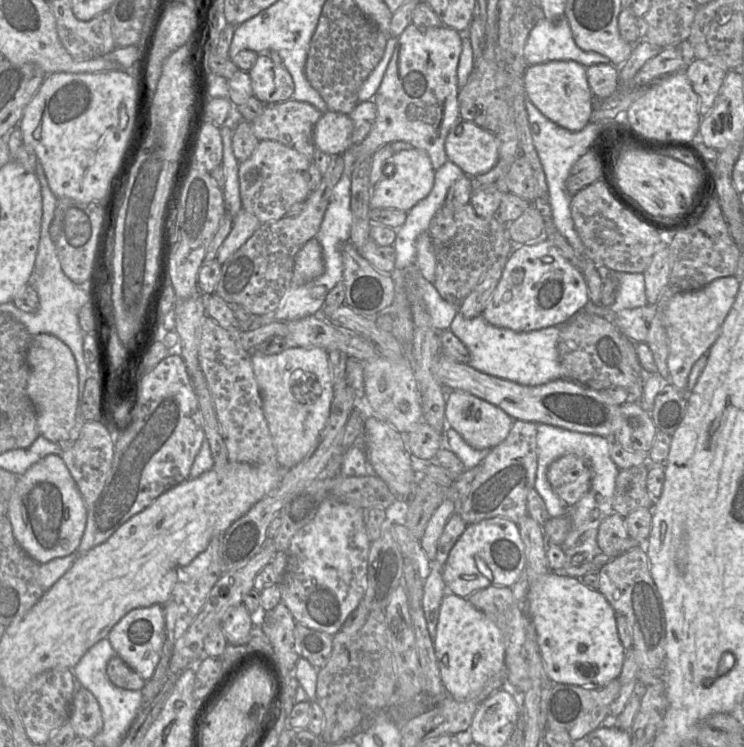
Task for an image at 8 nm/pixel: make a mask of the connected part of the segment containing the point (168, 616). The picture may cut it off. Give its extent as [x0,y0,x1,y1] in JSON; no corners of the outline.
[164,537,222,660]

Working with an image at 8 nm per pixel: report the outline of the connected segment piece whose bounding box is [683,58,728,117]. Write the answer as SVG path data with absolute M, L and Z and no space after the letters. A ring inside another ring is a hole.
M694 59L683 70L698 97L699 113L707 115L728 71L703 59Z

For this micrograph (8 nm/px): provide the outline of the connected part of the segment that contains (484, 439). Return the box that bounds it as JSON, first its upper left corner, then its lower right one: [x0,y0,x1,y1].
[445,390,514,450]

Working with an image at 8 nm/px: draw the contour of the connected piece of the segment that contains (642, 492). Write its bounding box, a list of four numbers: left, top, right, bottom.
[612,463,655,518]

